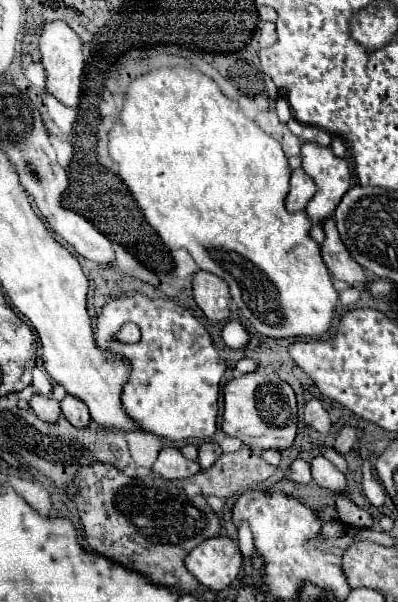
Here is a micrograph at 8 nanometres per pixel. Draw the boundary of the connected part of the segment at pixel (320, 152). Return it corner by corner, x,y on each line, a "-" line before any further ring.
305,142
301,146
303,170
313,178
317,190
307,204
307,214
319,222
331,218
337,202
351,186
351,174
345,158
337,158
329,148

